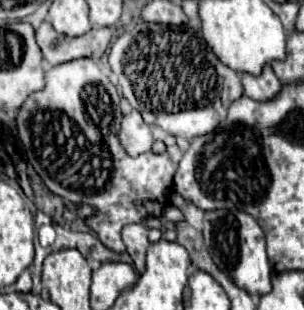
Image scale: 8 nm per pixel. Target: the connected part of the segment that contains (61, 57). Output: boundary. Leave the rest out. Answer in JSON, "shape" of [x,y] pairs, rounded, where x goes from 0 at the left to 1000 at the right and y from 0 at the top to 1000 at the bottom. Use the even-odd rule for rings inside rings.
{"shape":[[[141,71],[115,110],[141,187],[161,213],[188,213],[253,187],[326,194],[365,135],[359,90],[299,90],[286,110],[234,123],[181,103],[181,90],[161,71]]]}

